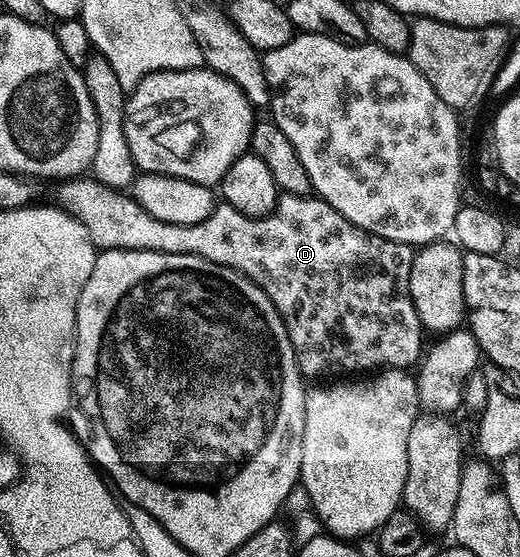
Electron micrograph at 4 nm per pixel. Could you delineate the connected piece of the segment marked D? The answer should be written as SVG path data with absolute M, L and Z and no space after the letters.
M91 175L64 180L62 185L62 208L73 214L85 231L89 231L89 239L96 250L148 249L169 255L197 255L201 259L235 269L247 276L254 285L261 287L285 323L299 372L304 378L339 379L344 375L367 375L384 369L410 370L420 360L421 326L409 295L409 275L415 259L412 246L365 232L361 227L349 223L349 219L329 207L329 203L322 201L318 195L299 196L284 192L267 217L241 215L241 211L232 205L219 203L209 219L182 225L153 219L149 211L135 202L134 196L127 194L126 197L123 194L126 192L102 185Z

